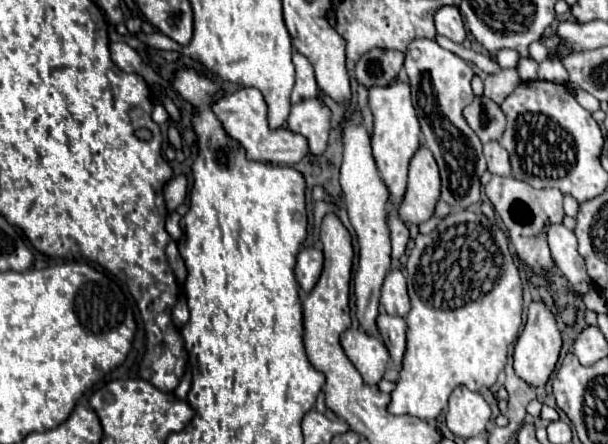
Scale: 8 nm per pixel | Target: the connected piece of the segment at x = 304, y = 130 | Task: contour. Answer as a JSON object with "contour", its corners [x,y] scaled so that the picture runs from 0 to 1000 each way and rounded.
{"contour":[[[515,221],[479,239],[472,288],[505,311],[508,347],[528,351],[538,333],[538,311],[544,293],[541,270],[544,270],[544,252],[528,234],[525,221]]]}

